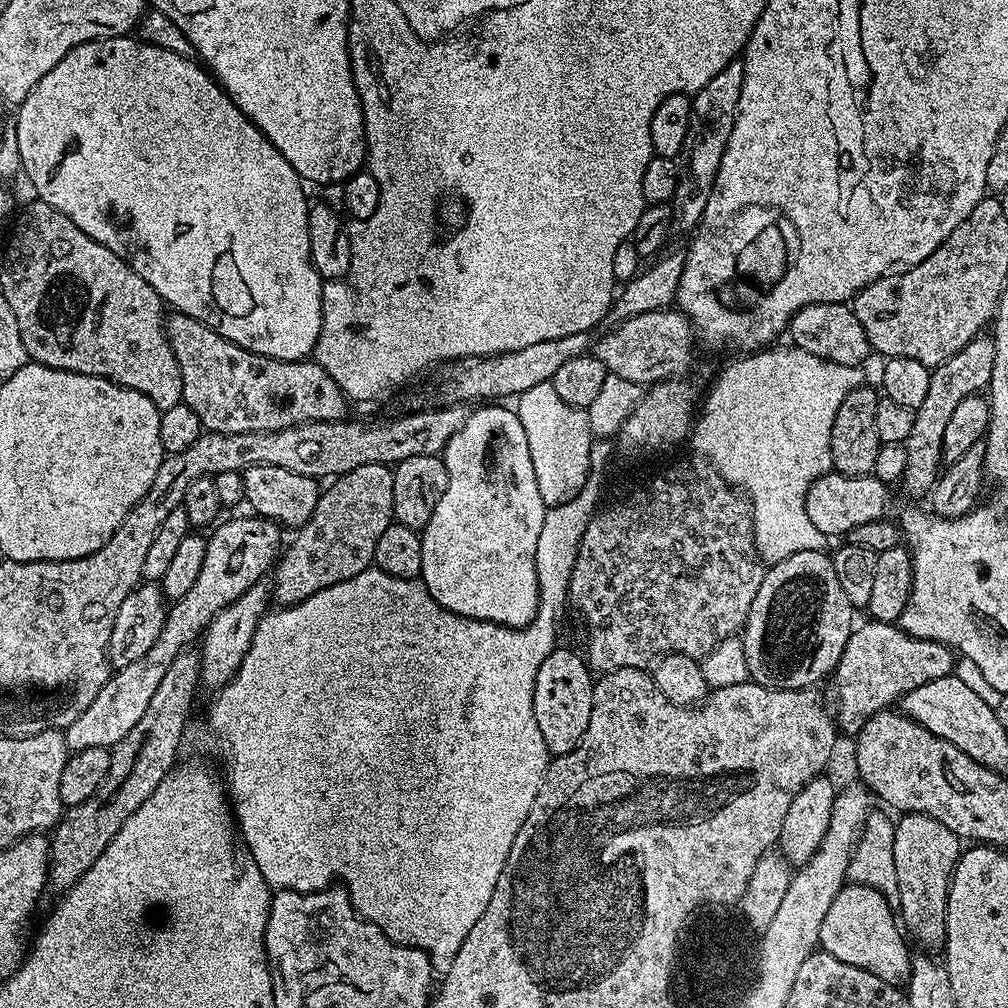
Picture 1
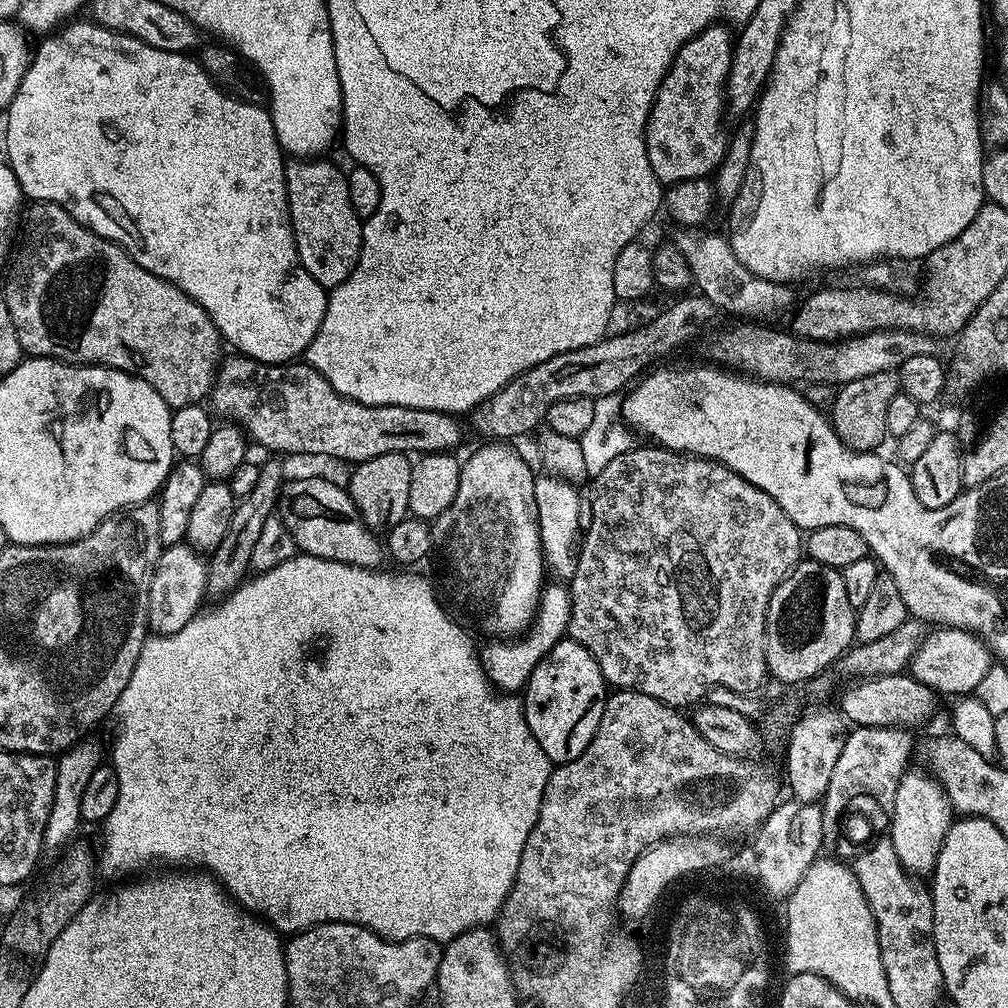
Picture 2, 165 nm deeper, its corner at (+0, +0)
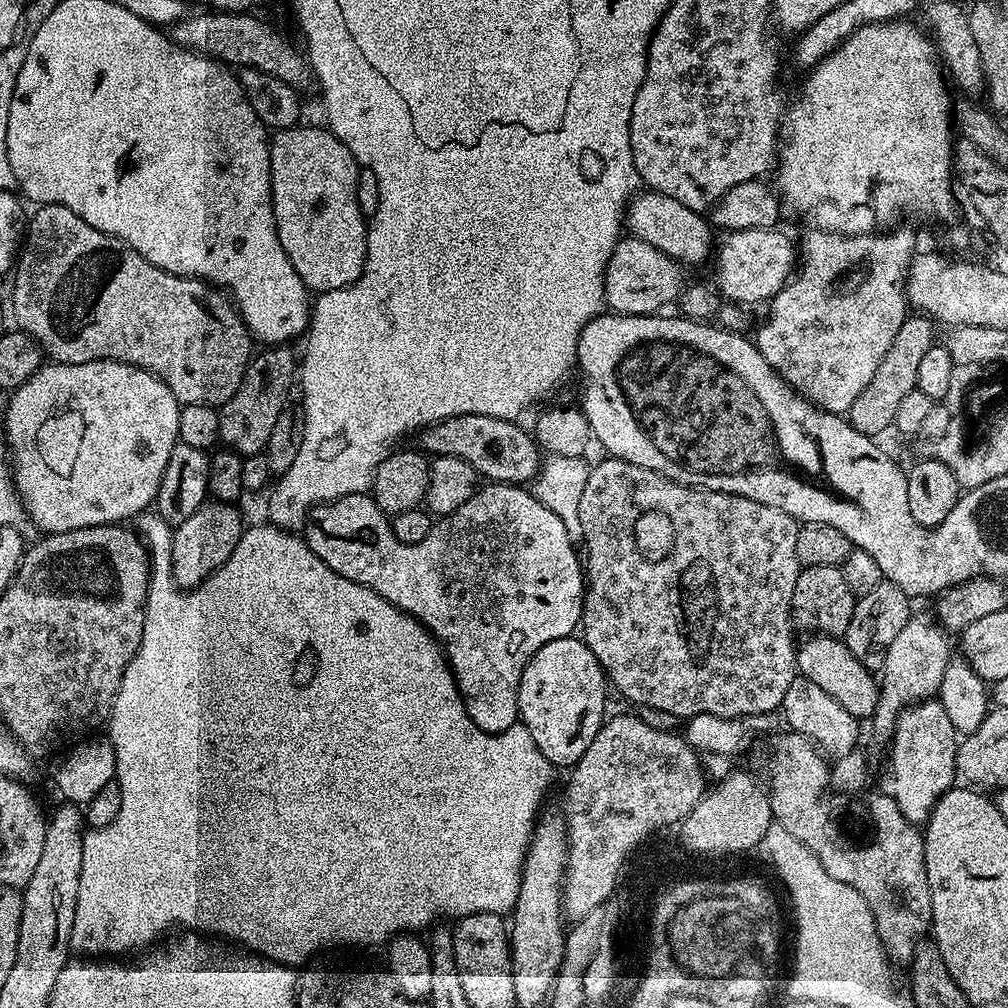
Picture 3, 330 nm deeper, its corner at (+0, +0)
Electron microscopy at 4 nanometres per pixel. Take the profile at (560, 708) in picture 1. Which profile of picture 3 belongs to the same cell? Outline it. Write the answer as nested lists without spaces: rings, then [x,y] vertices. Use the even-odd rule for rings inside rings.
[[[575,635],[546,642],[532,656],[520,679],[519,719],[528,727],[530,738],[534,738],[549,764],[571,766],[586,754],[606,719],[604,684],[606,688],[604,669],[598,658]]]

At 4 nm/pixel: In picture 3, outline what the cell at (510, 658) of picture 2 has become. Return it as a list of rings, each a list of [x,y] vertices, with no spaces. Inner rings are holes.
[[[488,482],[477,487],[474,495],[466,502],[462,502],[462,506],[458,506],[458,510],[454,510],[448,516],[439,517],[433,523],[430,534],[426,534],[426,538],[422,538],[422,542],[417,544],[398,542],[398,538],[394,538],[391,519],[377,506],[371,495],[362,492],[355,492],[311,508],[307,520],[304,522],[302,538],[308,543],[308,549],[318,558],[322,558],[322,562],[326,562],[326,566],[330,566],[330,570],[342,574],[342,578],[350,578],[350,582],[358,582],[362,586],[373,588],[379,596],[386,598],[386,602],[390,602],[401,612],[406,612],[420,621],[440,641],[440,647],[444,649],[445,657],[452,669],[452,676],[456,679],[458,690],[464,698],[466,710],[470,714],[474,726],[483,732],[499,734],[518,723],[520,679],[526,666],[531,662],[532,656],[538,650],[542,650],[542,646],[546,646],[546,642],[573,635],[580,626],[580,615],[584,609],[586,572],[582,567],[581,557],[580,560],[576,557],[577,545],[570,540],[558,515],[554,514],[552,510],[548,510],[527,487],[518,484]]]

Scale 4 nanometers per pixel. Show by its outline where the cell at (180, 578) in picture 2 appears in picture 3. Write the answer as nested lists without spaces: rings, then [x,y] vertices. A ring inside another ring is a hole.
[[[205,502],[186,522],[175,525],[172,533],[172,573],[181,589],[198,587],[206,577],[221,568],[234,554],[243,534],[246,521],[240,517],[236,504]]]

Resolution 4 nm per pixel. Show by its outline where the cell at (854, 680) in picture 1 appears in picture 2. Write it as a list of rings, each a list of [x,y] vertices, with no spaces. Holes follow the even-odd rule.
[[[940,626],[929,631],[917,646],[912,655],[910,674],[937,694],[945,692],[953,698],[963,698],[975,693],[976,687],[993,664],[994,657],[980,637],[961,628]]]

